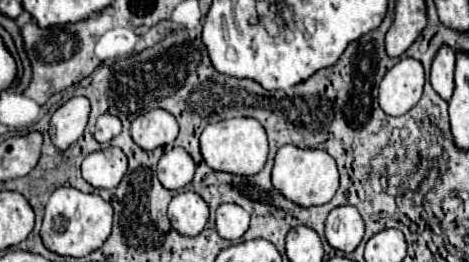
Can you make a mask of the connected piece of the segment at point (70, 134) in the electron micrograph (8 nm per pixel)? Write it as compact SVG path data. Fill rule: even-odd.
M74 96L64 102L50 120L50 138L58 150L68 148L76 142L88 122L90 114L90 100L86 96Z

